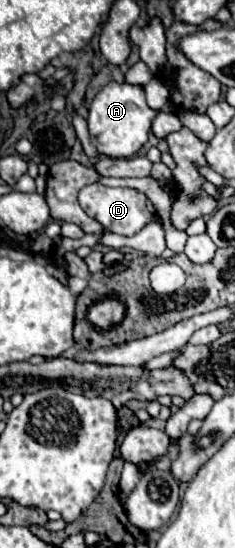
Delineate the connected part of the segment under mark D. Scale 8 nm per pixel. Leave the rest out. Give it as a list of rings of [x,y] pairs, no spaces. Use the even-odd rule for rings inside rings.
[[[93,183],[87,185],[79,191],[79,203],[83,207],[83,211],[97,219],[105,231],[109,233],[119,233],[119,235],[135,235],[137,231],[143,229],[143,225],[147,225],[149,221],[157,219],[157,211],[153,207],[153,203],[139,191],[135,189],[123,189],[123,187],[105,187],[101,183]]]

